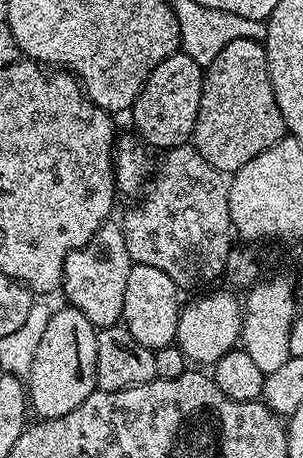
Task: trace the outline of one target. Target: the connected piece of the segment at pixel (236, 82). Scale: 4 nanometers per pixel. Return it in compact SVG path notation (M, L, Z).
M234 39L204 69L202 103L198 103L198 119L194 123L191 144L222 174L236 173L254 155L262 155L266 147L274 147L286 135L282 111L274 99L270 83L266 51L254 39Z

